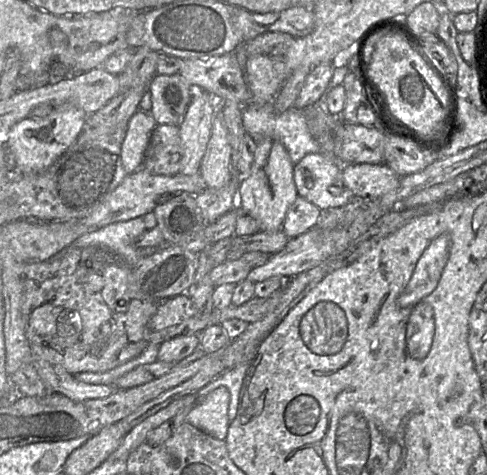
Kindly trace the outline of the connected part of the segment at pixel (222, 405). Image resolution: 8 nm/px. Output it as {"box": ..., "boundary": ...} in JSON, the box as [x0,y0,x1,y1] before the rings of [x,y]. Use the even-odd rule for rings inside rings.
{"box":[185,388,230,441],"boundary":[[[219,388],[196,403],[186,416],[185,422],[218,440],[225,441],[228,427],[230,394]]]}

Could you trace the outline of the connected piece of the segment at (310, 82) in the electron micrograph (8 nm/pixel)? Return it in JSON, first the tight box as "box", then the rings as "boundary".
{"box":[294,63,333,110],"boundary":[[[322,63],[313,68],[304,81],[301,91],[294,102],[294,107],[303,110],[317,103],[328,88],[333,70],[331,63]]]}

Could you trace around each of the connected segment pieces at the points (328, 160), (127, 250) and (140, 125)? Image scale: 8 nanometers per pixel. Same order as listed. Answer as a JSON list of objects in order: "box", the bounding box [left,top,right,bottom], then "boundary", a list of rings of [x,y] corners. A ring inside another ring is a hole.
[{"box":[294,152,355,210],"boundary":[[[321,152],[308,154],[294,165],[294,183],[298,195],[320,210],[342,207],[355,200],[345,186],[342,164]]]},{"box":[71,217,145,269],"boundary":[[[136,217],[126,221],[115,222],[89,232],[71,243],[71,246],[73,248],[92,245],[108,246],[135,269],[137,262],[141,258],[139,249],[135,247],[134,241],[145,231],[143,218]]]},{"box":[120,110,156,175],"boundary":[[[140,110],[130,118],[120,149],[121,164],[128,175],[142,167],[156,125],[151,114]]]}]

